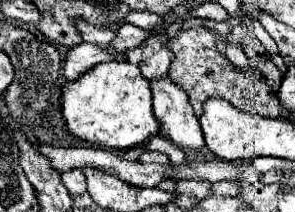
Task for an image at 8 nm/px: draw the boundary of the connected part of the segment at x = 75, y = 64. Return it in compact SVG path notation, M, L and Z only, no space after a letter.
M80 43L78 47L70 49L64 63L62 63L62 69L64 69L64 75L66 79L78 79L82 73L86 73L90 67L94 67L96 63L102 63L102 61L112 61L114 57L110 53L106 53L104 49L92 45L92 43Z

